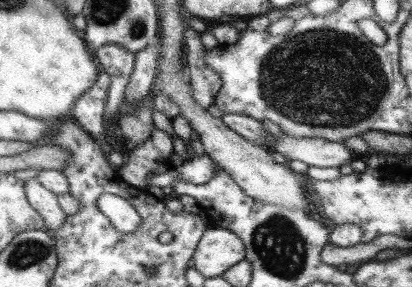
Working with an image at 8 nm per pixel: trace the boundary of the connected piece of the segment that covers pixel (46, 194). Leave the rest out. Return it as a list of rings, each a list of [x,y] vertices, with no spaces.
[[[34,178],[23,181],[28,204],[42,217],[43,229],[50,234],[64,224],[66,213],[60,210],[56,195]]]

